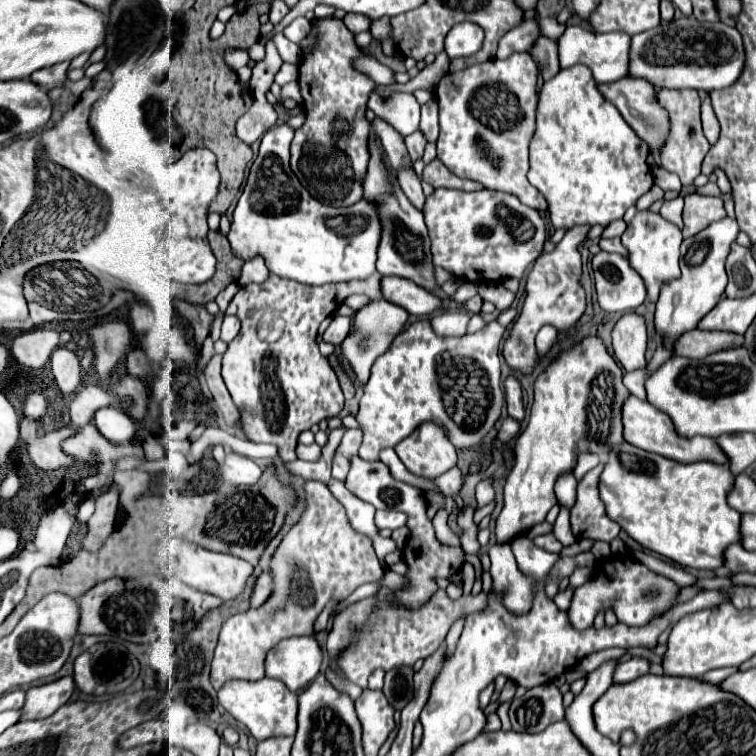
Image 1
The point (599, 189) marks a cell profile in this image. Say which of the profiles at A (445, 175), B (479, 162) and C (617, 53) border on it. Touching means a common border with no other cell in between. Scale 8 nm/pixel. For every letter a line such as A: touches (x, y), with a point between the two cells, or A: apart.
A: apart
B: touches (528, 159)
C: touches (586, 66)

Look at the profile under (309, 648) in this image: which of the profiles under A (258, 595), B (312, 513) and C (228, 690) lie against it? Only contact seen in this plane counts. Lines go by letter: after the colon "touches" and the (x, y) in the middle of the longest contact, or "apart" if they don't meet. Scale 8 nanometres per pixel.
A: apart
B: touches (276, 644)
C: touches (282, 682)

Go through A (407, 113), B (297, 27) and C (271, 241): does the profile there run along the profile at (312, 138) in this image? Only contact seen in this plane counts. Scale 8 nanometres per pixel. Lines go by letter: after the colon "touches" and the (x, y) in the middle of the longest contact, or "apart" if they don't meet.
A: touches (367, 99)
B: touches (308, 35)
C: touches (306, 188)

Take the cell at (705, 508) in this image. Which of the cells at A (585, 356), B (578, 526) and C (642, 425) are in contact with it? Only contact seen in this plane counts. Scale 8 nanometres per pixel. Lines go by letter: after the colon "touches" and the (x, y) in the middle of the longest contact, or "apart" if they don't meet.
A: touches (611, 447)
B: touches (602, 501)
C: touches (672, 458)

